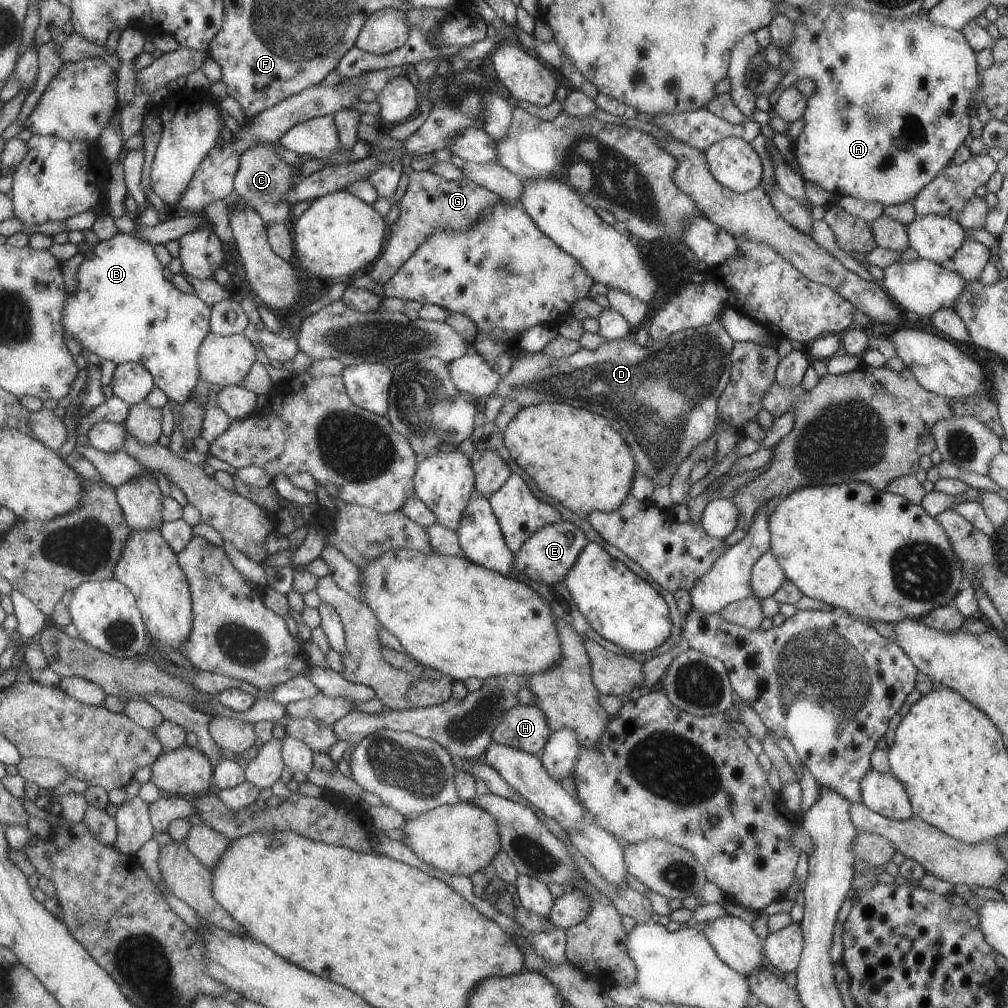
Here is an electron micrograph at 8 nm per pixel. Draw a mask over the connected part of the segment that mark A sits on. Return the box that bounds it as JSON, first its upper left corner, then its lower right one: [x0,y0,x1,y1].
[779,1,980,206]

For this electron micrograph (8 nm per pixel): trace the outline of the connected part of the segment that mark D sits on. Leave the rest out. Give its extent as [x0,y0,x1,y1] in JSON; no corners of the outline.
[491,312,734,486]

